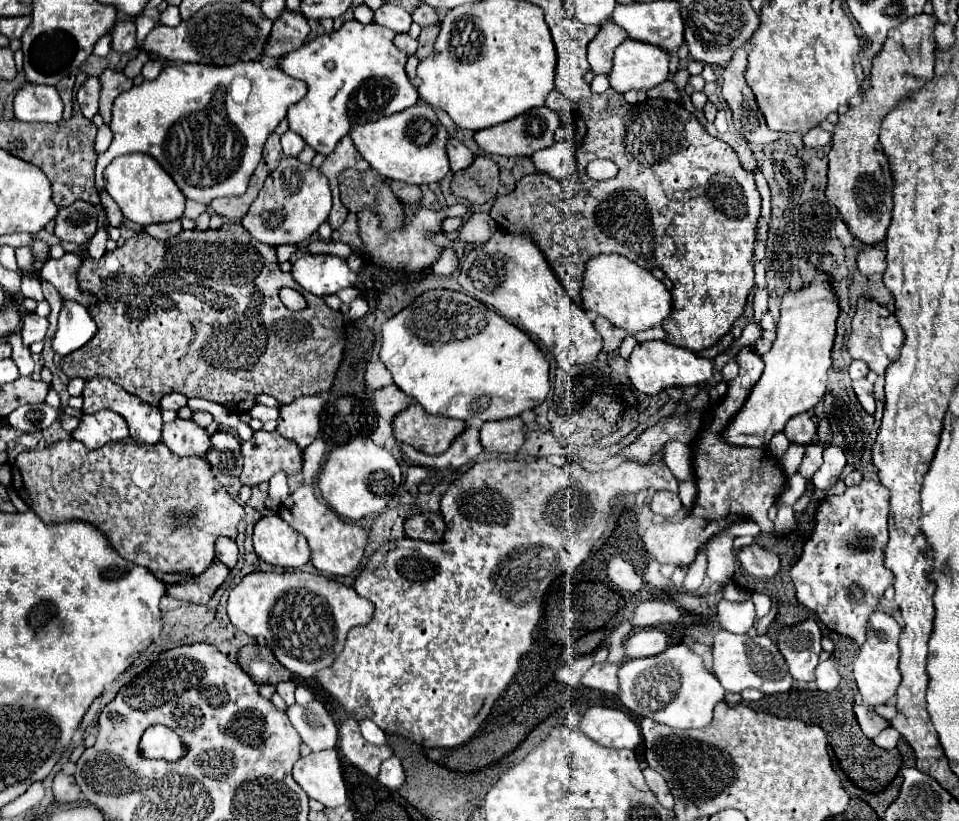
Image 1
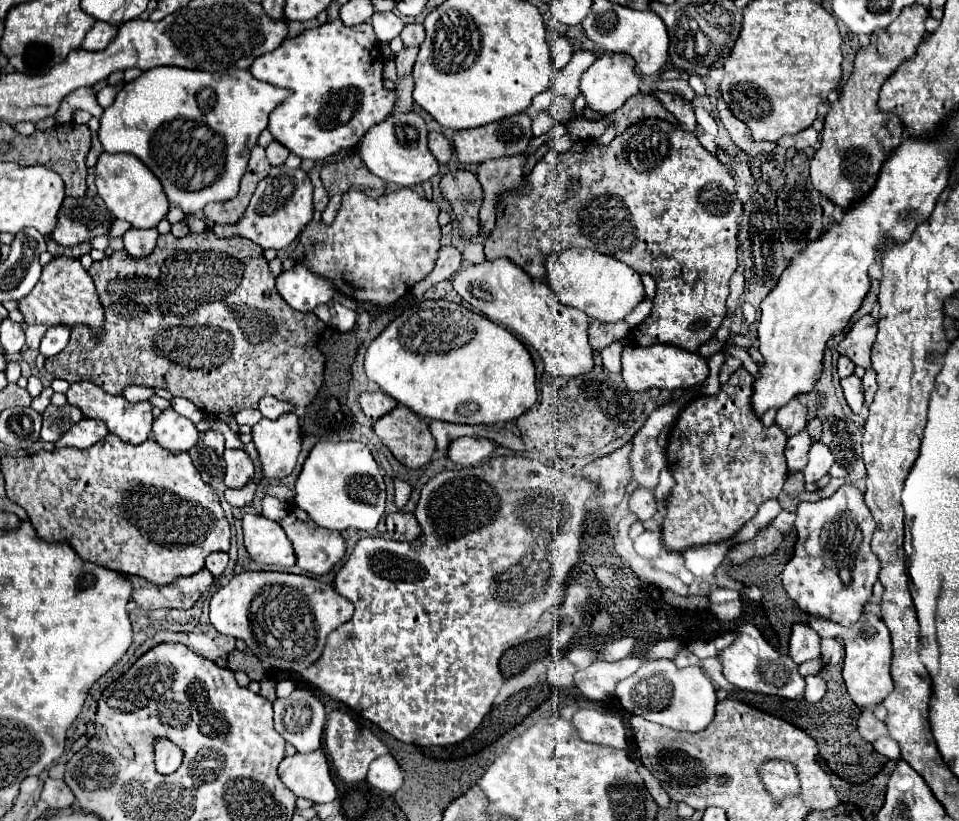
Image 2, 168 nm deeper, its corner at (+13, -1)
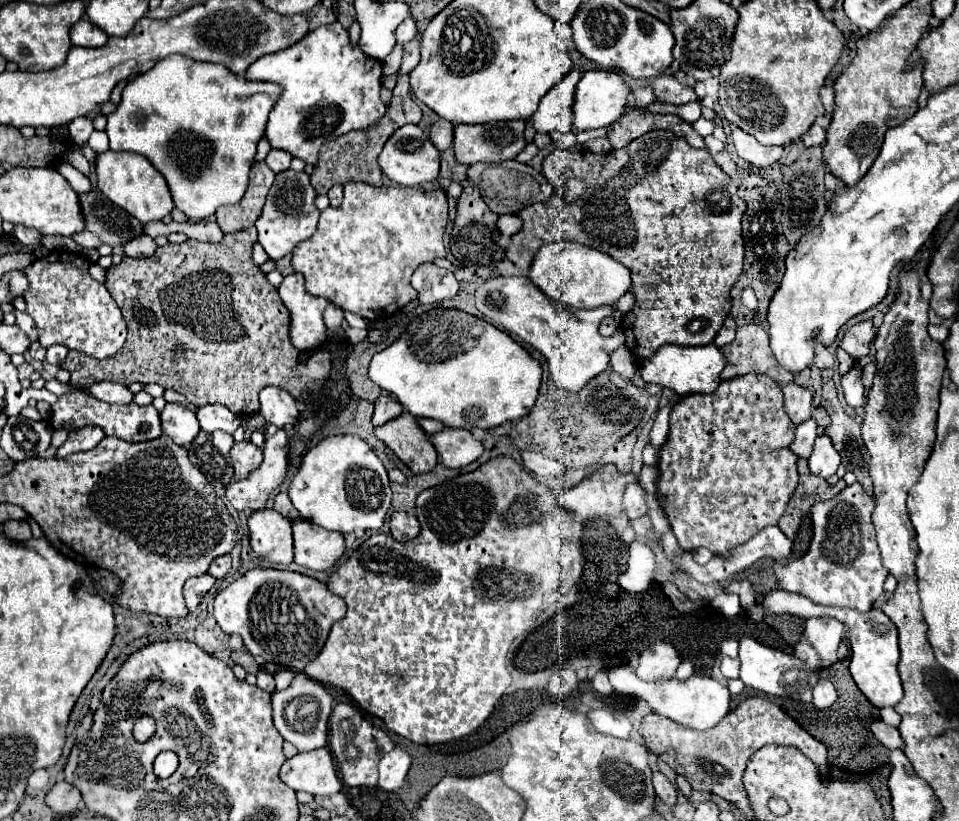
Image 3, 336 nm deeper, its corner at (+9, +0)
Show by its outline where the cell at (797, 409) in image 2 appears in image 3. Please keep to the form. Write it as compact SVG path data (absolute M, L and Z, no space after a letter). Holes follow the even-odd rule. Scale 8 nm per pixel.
M791 383L791 385L783 385L783 407L785 407L785 413L789 415L789 419L799 425L803 423L805 419L811 417L811 391L807 387L801 387L797 383Z

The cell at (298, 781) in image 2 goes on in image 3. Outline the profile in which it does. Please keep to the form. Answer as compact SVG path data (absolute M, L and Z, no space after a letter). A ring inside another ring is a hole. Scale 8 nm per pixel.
M329 747L297 753L295 757L287 759L279 777L293 791L305 791L313 797L335 795L341 791L341 781L337 777Z

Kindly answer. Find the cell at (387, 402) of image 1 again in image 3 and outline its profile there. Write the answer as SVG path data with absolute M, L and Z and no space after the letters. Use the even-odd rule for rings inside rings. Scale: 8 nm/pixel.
M381 395L375 401L375 413L373 413L373 425L383 425L395 417L399 417L403 413L403 407L395 401L395 397L385 397Z

